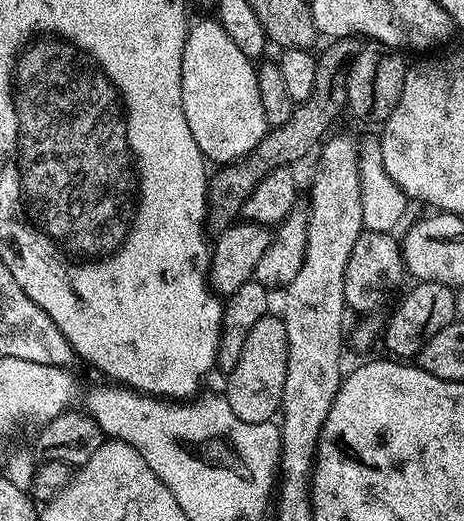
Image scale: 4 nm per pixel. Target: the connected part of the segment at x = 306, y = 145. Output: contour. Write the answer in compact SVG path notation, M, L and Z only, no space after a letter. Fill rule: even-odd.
M358 36L334 38L322 54L316 58L316 76L309 101L298 104L291 112L291 119L279 127L270 128L254 149L242 160L224 164L212 172L207 185L207 221L216 232L223 231L238 220L243 205L255 191L256 185L270 171L279 167L291 167L312 151L326 138L333 121L343 113L347 101L347 70L350 62L363 46Z

